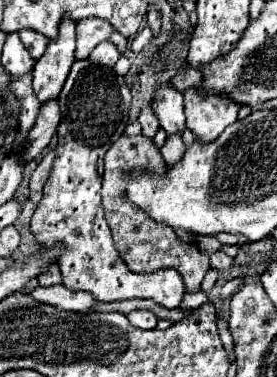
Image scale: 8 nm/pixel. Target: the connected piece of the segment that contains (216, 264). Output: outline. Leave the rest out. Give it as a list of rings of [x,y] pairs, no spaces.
[[[214,252],[210,256],[210,268],[212,270],[218,270],[218,272],[226,274],[226,272],[232,270],[232,264],[234,264],[234,260],[230,256],[226,256],[224,252]]]

